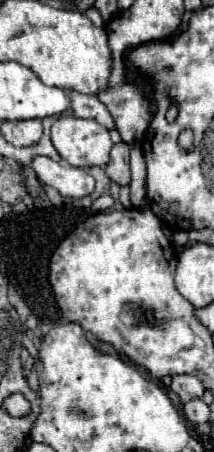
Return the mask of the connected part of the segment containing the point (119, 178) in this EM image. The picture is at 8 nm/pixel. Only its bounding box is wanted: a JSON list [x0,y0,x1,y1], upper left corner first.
[105,141,135,185]

